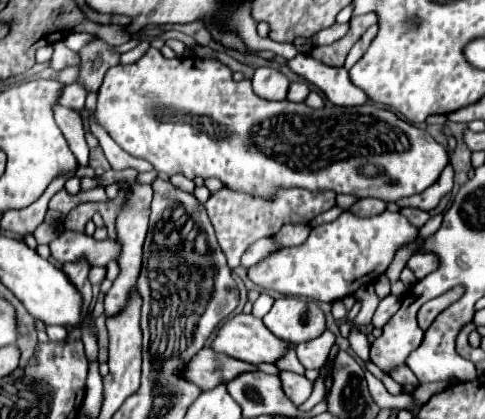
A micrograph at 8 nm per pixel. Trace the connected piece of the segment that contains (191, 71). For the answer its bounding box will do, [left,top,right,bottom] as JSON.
[95,47,449,203]

